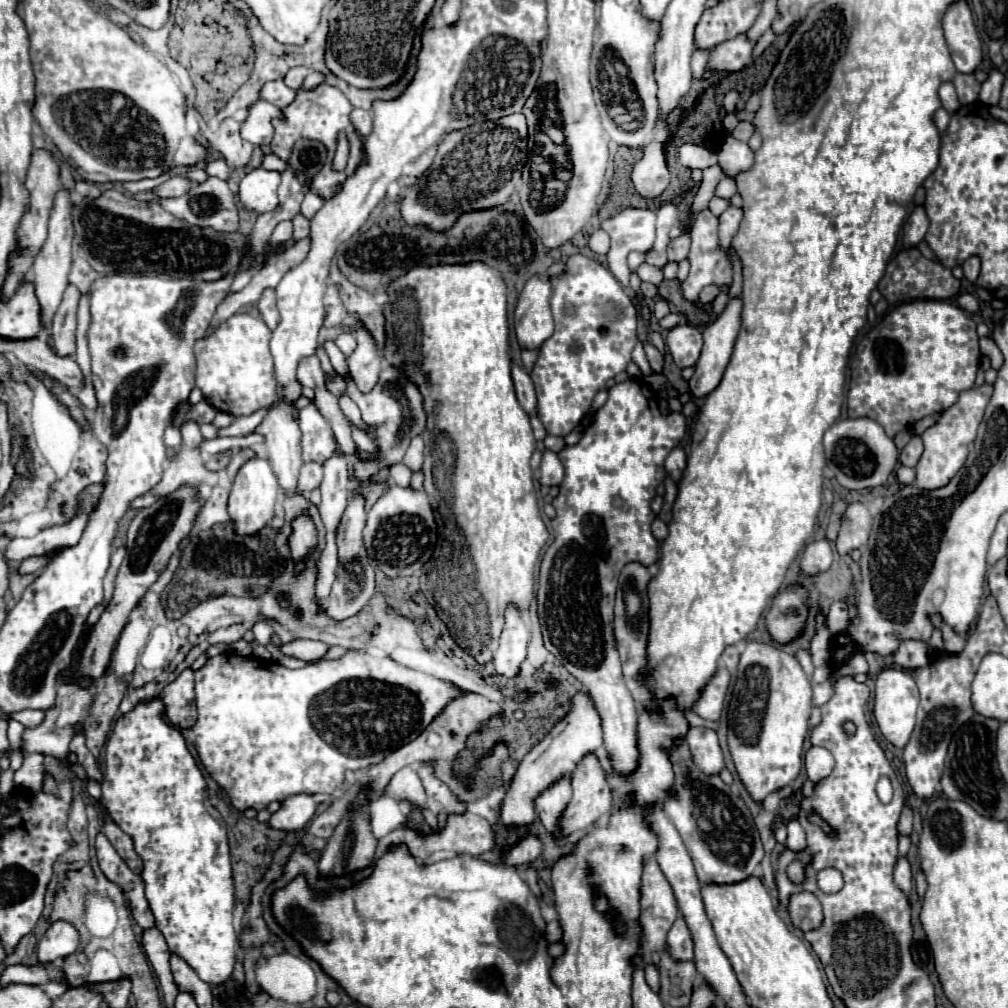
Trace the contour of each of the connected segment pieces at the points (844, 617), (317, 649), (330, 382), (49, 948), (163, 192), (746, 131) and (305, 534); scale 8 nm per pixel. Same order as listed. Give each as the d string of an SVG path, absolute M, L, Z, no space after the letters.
M844 600L834 602L828 612L828 628L834 636L844 634L850 626L850 616L848 616L848 604Z
M292 640L288 644L282 644L280 652L286 656L304 660L304 662L316 662L316 660L324 658L324 654L328 652L328 646L324 642L316 642L316 640Z
M326 374L326 390L332 392L334 396L342 396L342 394L346 392L348 380L350 380L350 376L340 376L340 374L328 376L328 374Z
M64 920L52 922L38 942L38 960L46 964L58 958L66 958L72 952L76 952L78 944L80 944L80 934L74 924Z
M174 176L170 180L166 180L164 184L152 188L154 194L158 194L158 198L178 198L182 194L186 194L196 182L188 180L188 178L182 178L182 176Z
M738 122L738 126L734 128L732 136L738 138L738 140L742 140L742 142L748 142L750 136L752 136L752 132L754 132L754 126L750 122Z
M306 516L296 518L292 522L292 534L290 534L290 550L292 550L292 558L298 562L296 570L302 570L302 558L314 548L316 544L316 530L312 520L308 520Z

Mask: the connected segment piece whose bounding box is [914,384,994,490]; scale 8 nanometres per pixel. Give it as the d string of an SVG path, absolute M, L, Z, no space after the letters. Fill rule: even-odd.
M982 384L982 386L974 386L970 390L964 390L958 396L958 402L954 406L950 406L950 410L942 410L938 420L922 434L924 452L922 452L922 458L918 460L916 480L914 480L914 484L918 488L924 488L924 490L942 488L964 466L966 456L968 456L968 444L974 442L974 438L976 438L976 430L982 422L986 404L992 398L992 390L994 390L992 384Z

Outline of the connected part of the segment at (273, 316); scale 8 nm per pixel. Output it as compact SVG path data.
M266 288L260 296L260 300L256 302L256 308L260 312L260 318L266 322L268 328L276 328L276 322L280 318L278 308L276 308L276 294L272 288Z

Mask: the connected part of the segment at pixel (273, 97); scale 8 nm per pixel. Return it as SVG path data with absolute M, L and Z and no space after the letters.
M274 80L274 82L266 82L262 88L260 88L260 98L268 100L270 104L274 106L288 106L296 96L296 90L288 88L284 84L284 80Z

